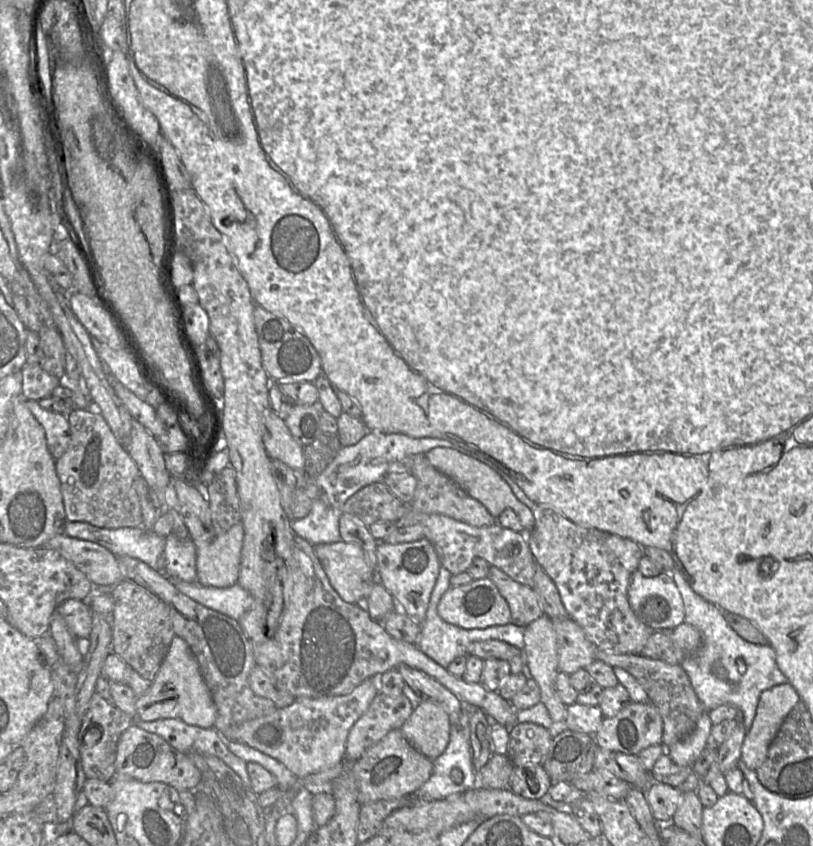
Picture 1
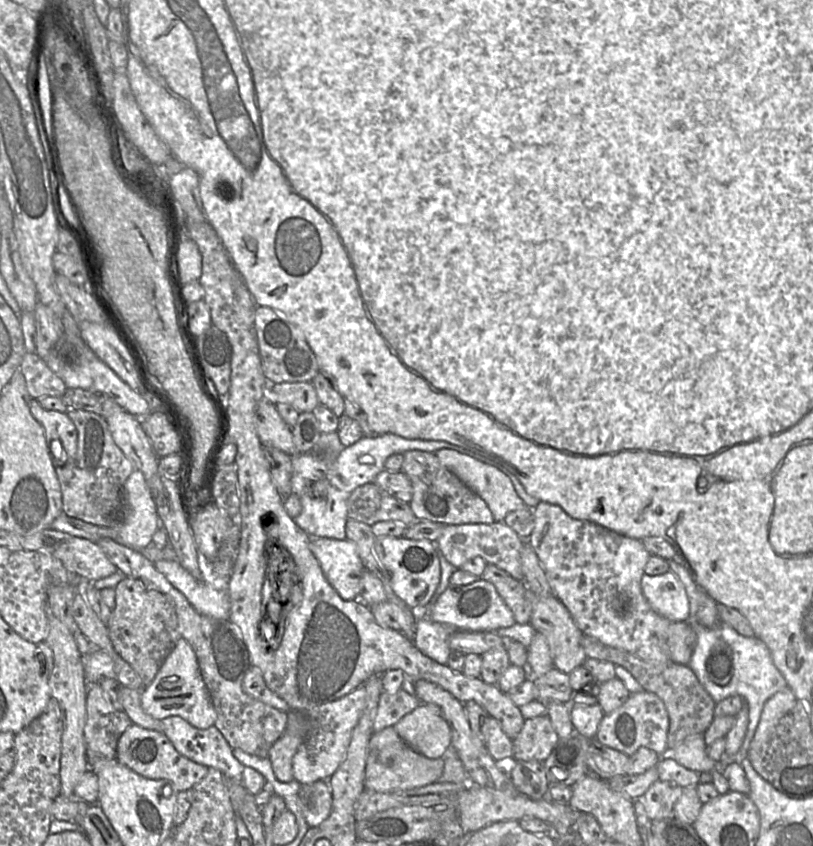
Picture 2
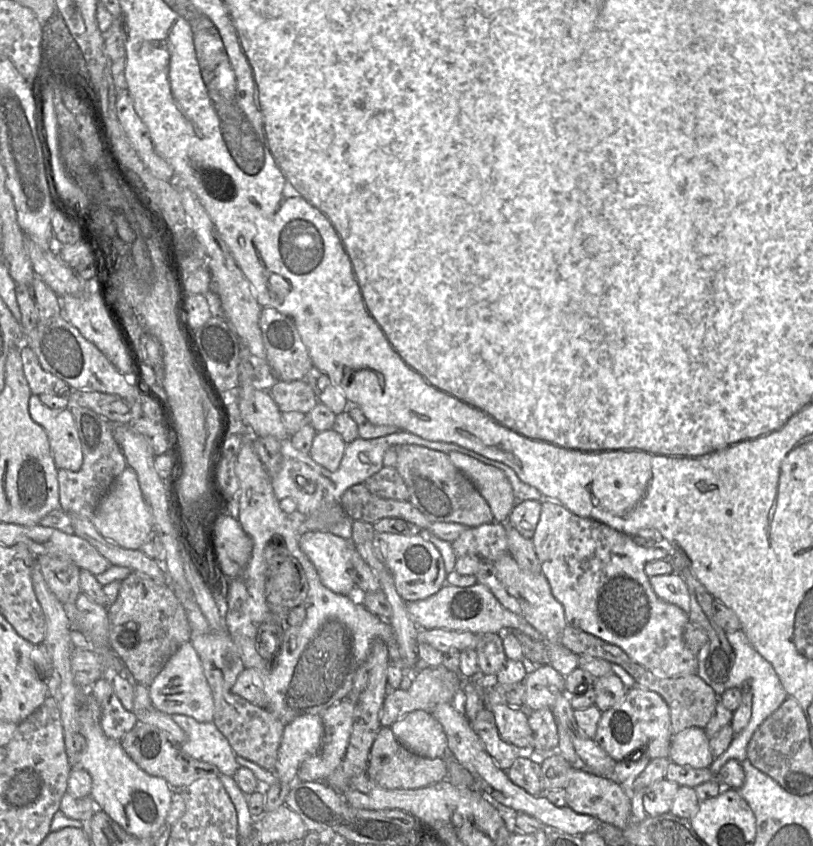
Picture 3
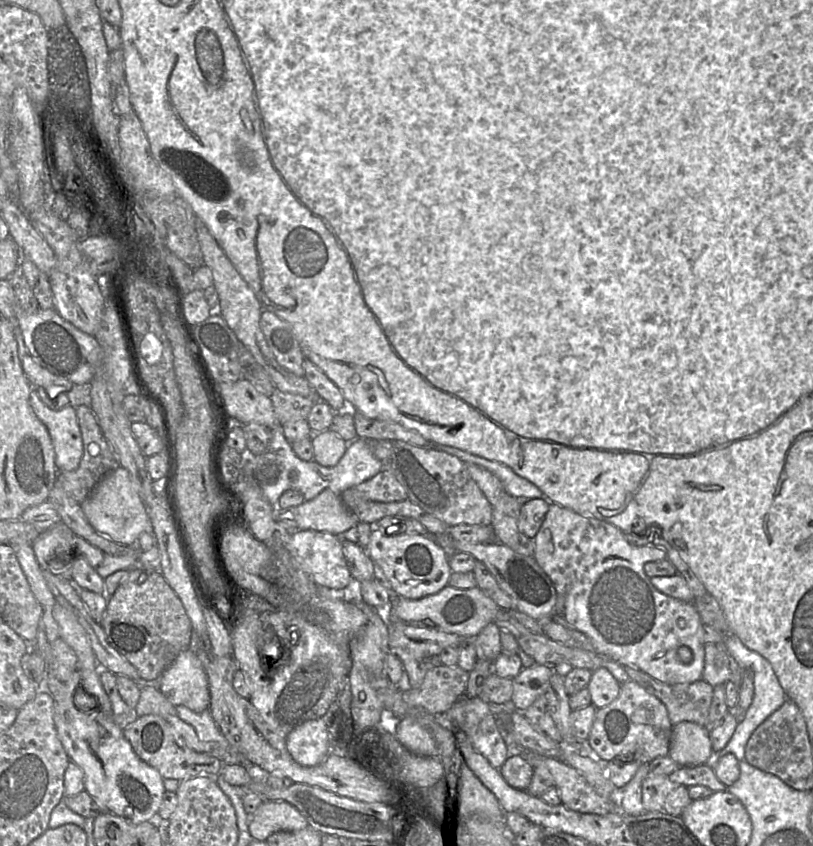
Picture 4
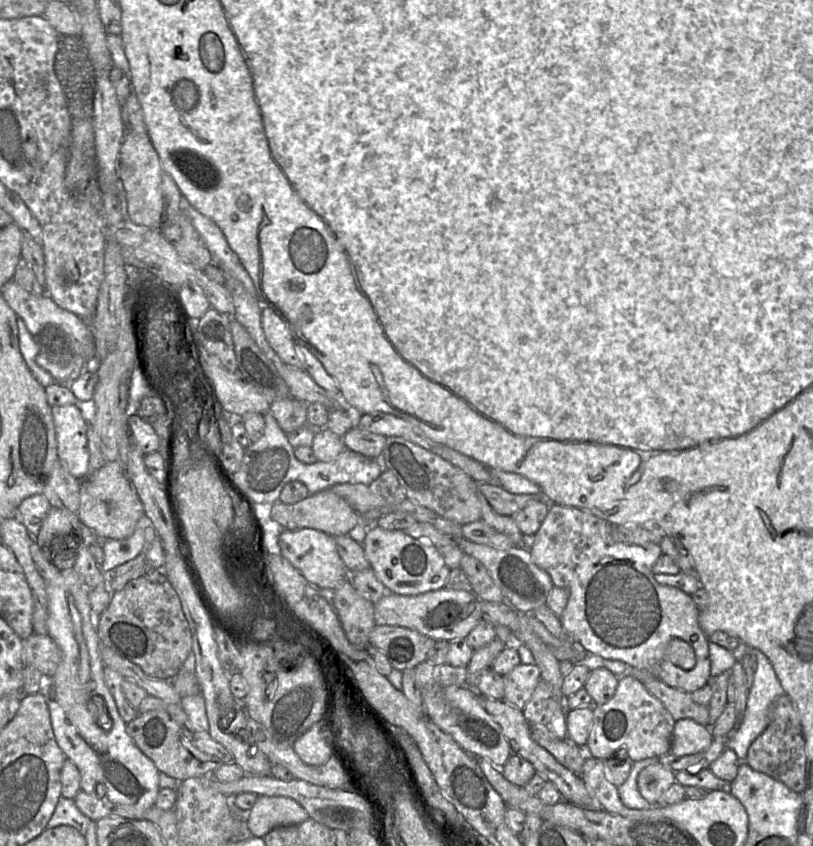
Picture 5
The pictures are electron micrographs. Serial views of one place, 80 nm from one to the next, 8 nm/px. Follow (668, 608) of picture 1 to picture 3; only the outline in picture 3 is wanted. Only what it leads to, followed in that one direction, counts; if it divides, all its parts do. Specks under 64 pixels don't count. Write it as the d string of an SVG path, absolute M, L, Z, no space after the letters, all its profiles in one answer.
M678 572L651 576L649 577L649 581L654 592L660 599L678 606L689 614L689 590L683 577Z

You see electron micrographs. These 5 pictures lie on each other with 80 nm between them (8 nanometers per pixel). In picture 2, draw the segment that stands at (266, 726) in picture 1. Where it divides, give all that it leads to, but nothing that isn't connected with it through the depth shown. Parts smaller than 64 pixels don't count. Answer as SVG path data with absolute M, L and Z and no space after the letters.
M363 685L337 700L309 710L300 711L310 723L309 734L293 757L294 779L300 784L328 781L343 763L352 732L365 708L366 691Z

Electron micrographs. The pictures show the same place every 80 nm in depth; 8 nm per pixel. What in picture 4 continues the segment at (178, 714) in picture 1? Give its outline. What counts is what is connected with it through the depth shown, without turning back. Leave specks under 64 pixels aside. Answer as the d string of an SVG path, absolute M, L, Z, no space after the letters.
M190 648L178 655L156 681L156 686L174 706L183 705L194 712L203 712L210 708L211 696L207 674L201 659Z

